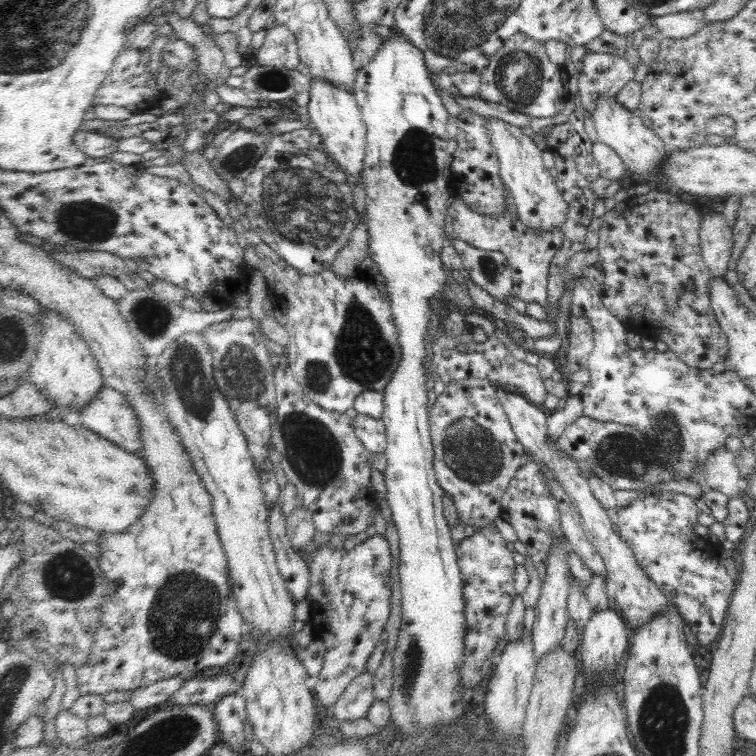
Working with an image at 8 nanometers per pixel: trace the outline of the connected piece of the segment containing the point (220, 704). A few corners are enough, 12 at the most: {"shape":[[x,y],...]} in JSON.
{"shape":[[242,693],[222,696],[213,717],[219,741],[247,753],[249,720]]}

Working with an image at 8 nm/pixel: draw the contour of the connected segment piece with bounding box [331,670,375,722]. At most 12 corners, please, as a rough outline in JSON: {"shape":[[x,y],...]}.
{"shape":[[365,670],[331,709],[340,722],[365,717],[374,700]]}

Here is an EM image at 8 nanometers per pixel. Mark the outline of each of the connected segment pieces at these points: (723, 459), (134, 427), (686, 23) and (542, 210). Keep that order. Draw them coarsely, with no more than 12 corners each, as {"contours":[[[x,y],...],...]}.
{"contours":[[[716,450],[705,460],[706,483],[729,498],[739,493],[735,455]],[[102,386],[78,412],[83,428],[135,453],[140,425],[129,402]],[[705,10],[654,18],[661,38],[681,39],[707,23]],[[483,117],[520,221],[562,226],[568,205],[523,129]]]}

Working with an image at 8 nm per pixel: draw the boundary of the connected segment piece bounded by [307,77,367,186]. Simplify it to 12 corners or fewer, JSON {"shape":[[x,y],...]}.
{"shape":[[311,78],[309,120],[354,186],[367,133],[354,93]]}

